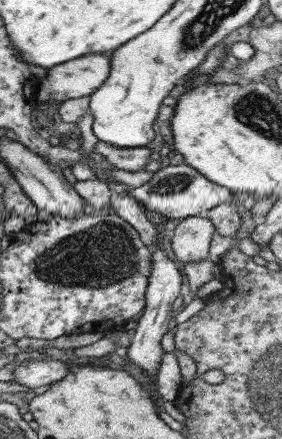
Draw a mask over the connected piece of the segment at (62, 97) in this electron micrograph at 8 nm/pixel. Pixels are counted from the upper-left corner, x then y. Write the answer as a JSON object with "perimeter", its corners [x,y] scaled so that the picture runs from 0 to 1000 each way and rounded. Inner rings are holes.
{"perimeter":[[[301,123],[280,132],[259,132],[238,141],[184,150],[163,157],[160,173],[138,180],[142,187],[124,196],[121,219],[128,235],[167,241],[220,237],[230,228],[316,219],[387,171],[387,123]]]}

